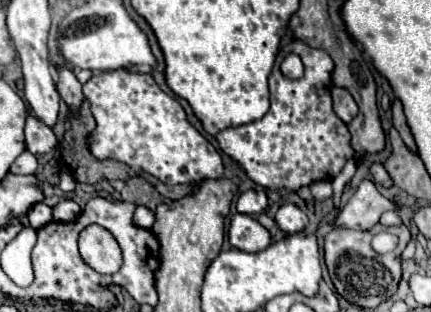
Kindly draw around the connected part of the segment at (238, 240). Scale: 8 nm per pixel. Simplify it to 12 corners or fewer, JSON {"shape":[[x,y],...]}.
{"shape":[[236,213],[228,241],[256,253],[270,245],[270,233],[254,217]]}

